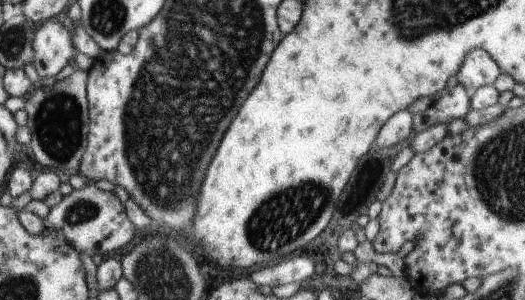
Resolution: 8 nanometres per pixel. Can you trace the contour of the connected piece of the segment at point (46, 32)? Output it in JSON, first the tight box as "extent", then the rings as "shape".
{"extent":[32,17,78,78],"shape":[[[61,17],[50,18],[41,24],[32,43],[34,67],[41,78],[63,74],[73,66],[78,49],[74,33],[69,31]]]}

